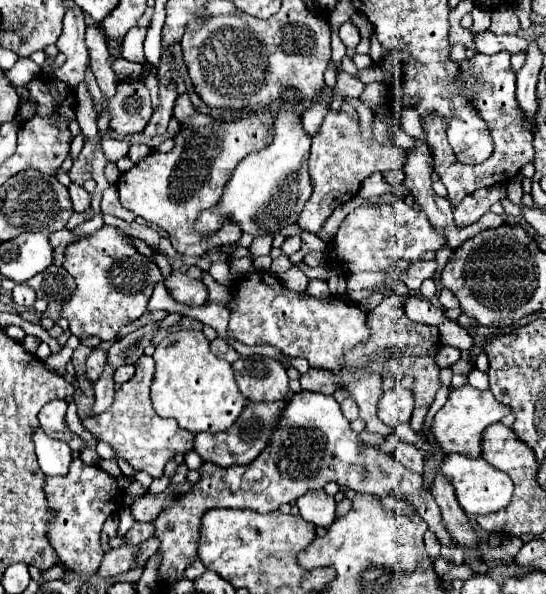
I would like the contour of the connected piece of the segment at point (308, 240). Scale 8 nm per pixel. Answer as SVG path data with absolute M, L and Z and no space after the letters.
M302 231L300 236L302 238L303 245L300 251L291 255L290 261L292 263L299 264L303 260L304 256L310 251L325 251L327 244L315 234Z

